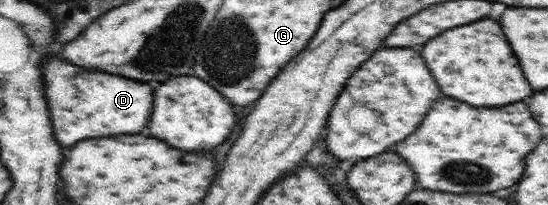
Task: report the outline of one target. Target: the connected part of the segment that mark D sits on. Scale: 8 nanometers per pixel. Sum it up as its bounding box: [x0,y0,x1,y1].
[43,54,153,146]

